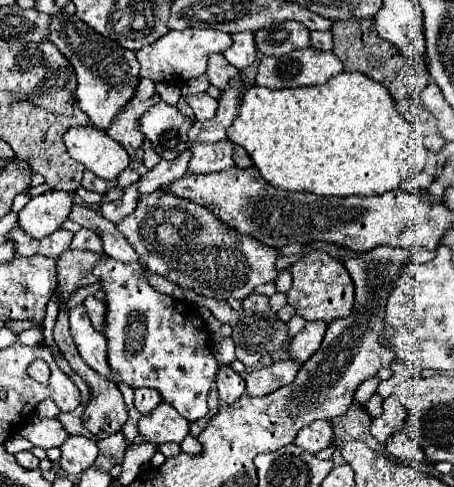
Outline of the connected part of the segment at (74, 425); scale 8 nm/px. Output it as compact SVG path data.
M85 403L79 405L79 407L77 407L75 411L71 411L71 413L61 413L57 419L63 423L63 427L65 427L71 435L85 435L85 437L89 437L98 442L100 439L85 429L83 423L81 423L83 411L85 411Z

